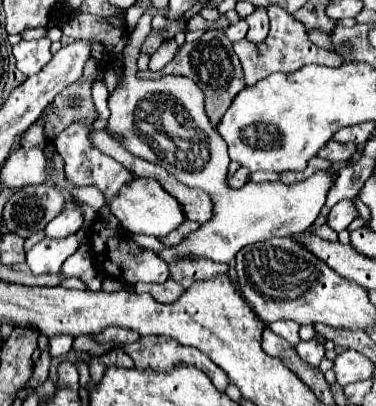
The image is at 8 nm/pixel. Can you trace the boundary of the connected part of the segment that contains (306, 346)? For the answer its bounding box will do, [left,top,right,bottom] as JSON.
[297,339,325,367]

